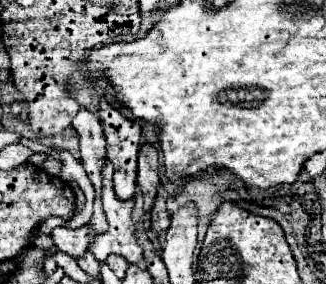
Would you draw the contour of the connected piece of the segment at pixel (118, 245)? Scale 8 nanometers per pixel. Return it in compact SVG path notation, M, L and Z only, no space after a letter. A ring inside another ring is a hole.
M106 161L104 167L104 189L102 189L102 203L104 203L104 213L108 219L110 229L102 235L96 235L94 243L90 245L90 253L98 261L106 261L108 255L120 255L124 257L130 265L146 267L144 265L144 249L138 245L136 239L136 225L132 221L132 209L134 201L118 201L114 197L114 187L112 187L112 165Z

